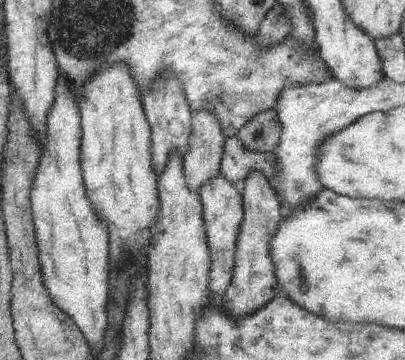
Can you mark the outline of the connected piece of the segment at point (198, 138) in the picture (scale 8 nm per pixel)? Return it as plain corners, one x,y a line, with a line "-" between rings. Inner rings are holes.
191,114
189,150
183,158
183,182
191,194
199,194
203,184
217,180
221,172
223,136
215,124
215,118

